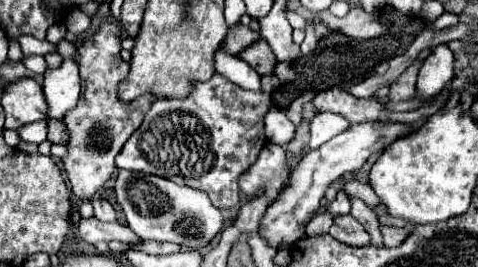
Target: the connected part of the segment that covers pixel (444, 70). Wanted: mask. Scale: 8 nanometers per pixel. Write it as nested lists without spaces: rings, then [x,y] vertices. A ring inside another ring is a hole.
[[[438,45],[430,51],[424,65],[418,71],[416,99],[428,101],[442,91],[442,87],[454,77],[454,57],[448,45]]]

